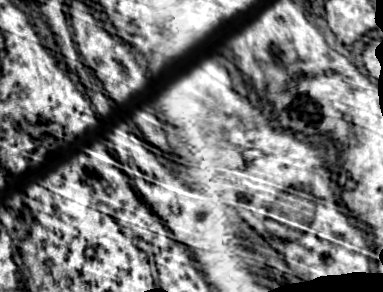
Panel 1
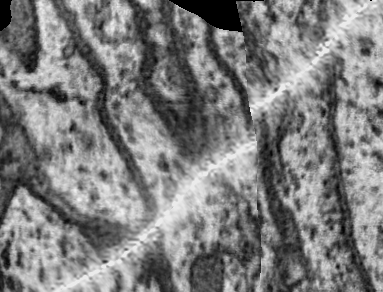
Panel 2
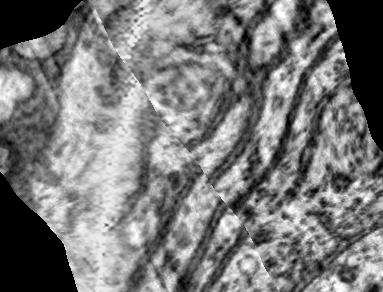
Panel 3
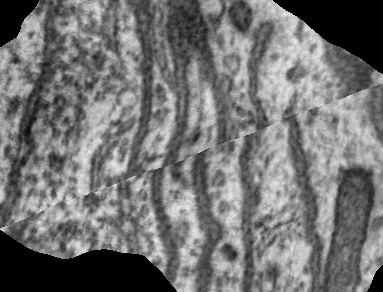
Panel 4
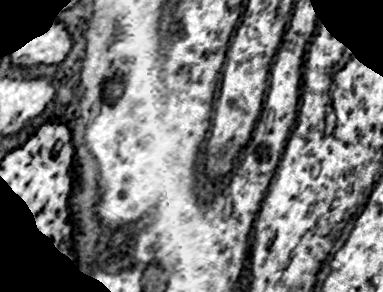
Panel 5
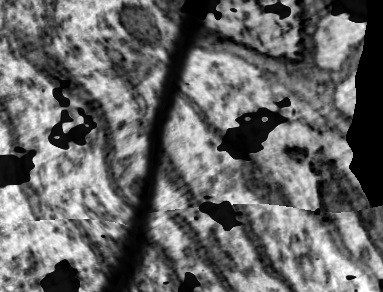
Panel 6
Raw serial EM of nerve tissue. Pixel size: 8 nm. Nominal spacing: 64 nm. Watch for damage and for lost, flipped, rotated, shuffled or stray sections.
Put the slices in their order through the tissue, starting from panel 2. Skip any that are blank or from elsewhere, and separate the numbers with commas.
2, 6, 5, 4, 3, 1

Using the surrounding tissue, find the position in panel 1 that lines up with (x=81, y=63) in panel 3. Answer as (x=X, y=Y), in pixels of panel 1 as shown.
(x=316, y=52)

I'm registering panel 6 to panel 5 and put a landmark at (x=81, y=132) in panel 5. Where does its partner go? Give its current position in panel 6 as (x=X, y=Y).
(x=258, y=54)

